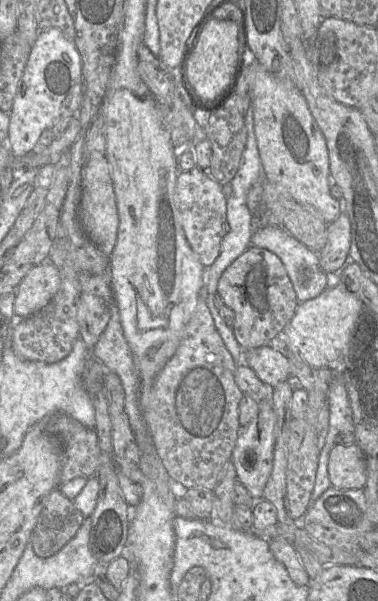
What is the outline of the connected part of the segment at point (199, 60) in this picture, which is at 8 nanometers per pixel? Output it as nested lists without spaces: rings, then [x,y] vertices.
[[[213,19],[203,29],[194,51],[187,61],[188,79],[202,99],[216,104],[234,81],[239,65],[239,32],[236,25],[227,20]]]

